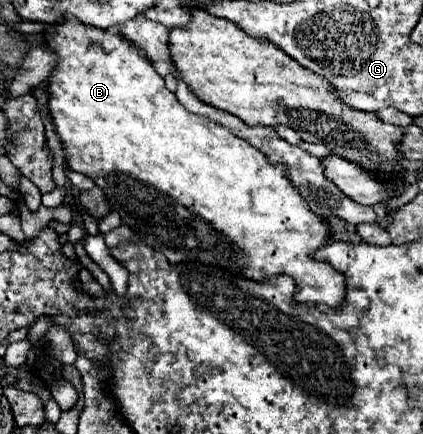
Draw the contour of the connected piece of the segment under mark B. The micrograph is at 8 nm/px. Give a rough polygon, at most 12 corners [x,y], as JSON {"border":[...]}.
{"border":[[67,16],[47,112],[73,172],[169,264],[337,308],[285,166]]}

